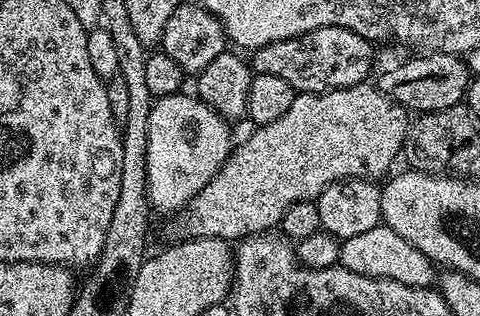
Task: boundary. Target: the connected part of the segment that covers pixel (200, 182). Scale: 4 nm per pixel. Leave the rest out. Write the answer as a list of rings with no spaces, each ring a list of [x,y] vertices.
[[[177,93],[155,98],[148,113],[146,192],[151,208],[162,215],[181,212],[216,177],[230,156],[231,124],[193,94]]]

